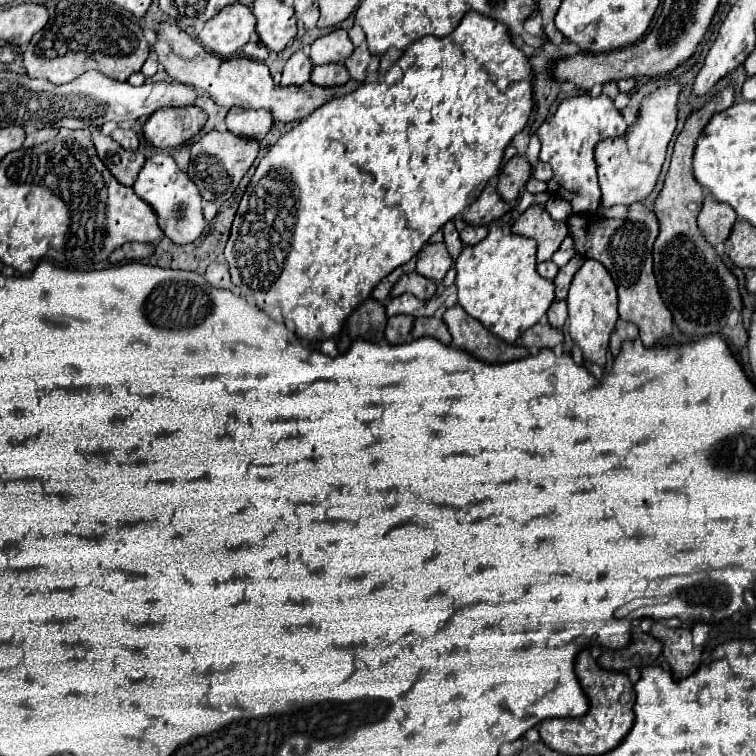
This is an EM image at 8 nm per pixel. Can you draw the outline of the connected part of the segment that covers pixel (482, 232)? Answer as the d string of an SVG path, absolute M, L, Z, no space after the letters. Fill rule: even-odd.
M459 216L455 218L455 228L457 228L457 232L459 232L465 246L479 244L489 232L489 228L485 228L485 226L469 226L469 224L465 224Z

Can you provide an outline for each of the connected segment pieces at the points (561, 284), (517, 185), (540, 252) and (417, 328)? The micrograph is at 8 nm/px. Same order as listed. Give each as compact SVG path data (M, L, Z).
M575 254L573 260L569 260L567 266L563 266L557 274L557 278L553 280L555 282L555 300L565 300L567 298L567 290L569 290L569 284L575 276L575 272L581 268L581 264L585 262L585 258L581 254Z
M513 156L499 172L499 184L497 184L497 192L499 196L513 204L513 200L517 200L521 188L525 186L525 182L531 176L531 166L523 156Z
M529 206L511 226L513 234L533 238L537 242L537 262L551 260L553 252L561 246L563 238L569 234L567 226L553 222L543 206Z
M433 316L431 318L419 318L419 320L415 320L413 330L411 330L411 338L417 340L421 336L433 336L441 344L445 344L445 346L451 344L451 334L447 330L447 324L443 320L439 320L439 318L433 318Z

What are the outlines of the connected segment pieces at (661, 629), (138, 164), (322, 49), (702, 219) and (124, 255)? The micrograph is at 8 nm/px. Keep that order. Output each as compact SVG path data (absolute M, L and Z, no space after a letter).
M653 624L649 632L663 644L663 656L669 660L671 670L677 678L685 678L699 668L701 648L693 646L691 630Z
M95 130L91 134L93 144L97 148L99 158L103 160L103 164L109 168L109 172L125 186L131 186L139 174L139 170L145 164L145 156L139 152L129 152L123 150L115 140L111 140L107 134L103 134L101 130Z
M339 28L311 44L311 60L313 64L329 64L329 62L343 62L353 54L355 46L347 34L347 30Z
M705 194L703 208L699 212L699 228L705 236L705 240L713 248L719 248L725 242L725 238L731 232L731 226L735 222L735 218L737 218L737 214L733 212L731 206L715 202L711 198L711 194Z
M129 242L123 244L121 248L117 248L111 256L109 262L111 264L123 264L123 262L137 262L137 260L145 260L153 254L153 244L143 244L143 242Z

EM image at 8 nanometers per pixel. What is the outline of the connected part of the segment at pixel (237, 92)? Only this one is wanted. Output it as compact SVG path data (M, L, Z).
M161 24L159 26L159 36L157 42L153 44L159 62L167 70L167 74L173 80L181 80L183 84L195 86L197 90L205 90L219 106L223 108L263 108L269 110L275 122L297 122L307 118L315 108L325 104L335 96L335 92L345 92L349 90L345 86L317 86L313 82L301 84L301 86L279 86L273 82L269 68L263 62L249 60L249 58L227 58L221 60L209 52L203 50L203 46L187 36L181 28L171 26L171 24Z

